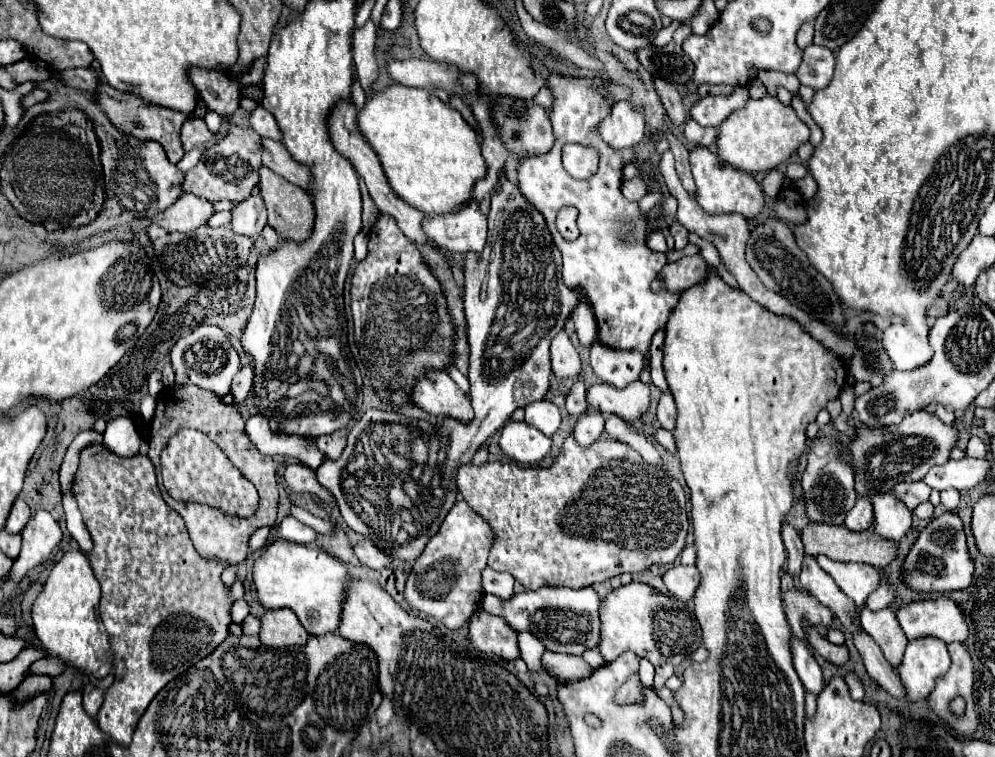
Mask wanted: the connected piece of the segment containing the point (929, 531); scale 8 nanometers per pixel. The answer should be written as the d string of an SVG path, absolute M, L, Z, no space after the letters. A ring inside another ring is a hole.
M943 513L935 517L919 535L905 559L905 583L915 591L957 591L969 587L975 571L975 563L969 557L963 521L955 513Z

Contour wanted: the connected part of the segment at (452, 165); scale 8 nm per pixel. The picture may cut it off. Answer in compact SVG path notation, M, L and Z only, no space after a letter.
M393 85L383 93L371 95L359 113L359 129L363 131L371 147L377 151L389 185L395 189L395 193L427 215L459 211L463 205L473 201L475 183L479 179L485 179L487 175L487 163L481 155L481 145L477 141L475 129L471 129L471 125L461 119L459 111L443 103L435 95L435 91Z

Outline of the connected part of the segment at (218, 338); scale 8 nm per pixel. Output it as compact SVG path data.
M199 325L193 333L181 337L171 349L171 363L179 385L197 385L217 395L229 393L231 379L239 371L239 355L217 325Z

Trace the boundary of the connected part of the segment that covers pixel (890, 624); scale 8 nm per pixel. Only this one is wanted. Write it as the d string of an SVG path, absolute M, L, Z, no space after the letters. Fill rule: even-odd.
M863 607L860 611L860 623L865 633L871 635L887 655L887 661L895 671L903 659L903 651L908 643L895 613L888 607L875 613Z

